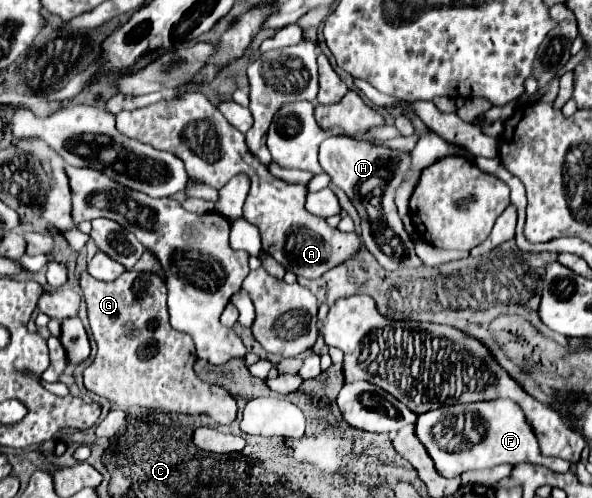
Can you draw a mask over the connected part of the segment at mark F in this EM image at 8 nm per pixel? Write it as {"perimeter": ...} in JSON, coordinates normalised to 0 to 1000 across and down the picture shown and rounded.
{"perimeter":[[[826,803],[826,807],[748,815],[731,827],[711,831],[704,839],[701,867],[708,884],[718,892],[721,908],[728,912],[738,948],[752,960],[769,960],[792,940],[833,940],[840,932],[877,932],[877,928],[921,936],[943,950],[961,944],[961,928],[914,912],[900,859],[894,855],[880,815],[873,815],[873,807],[867,803]]]}

